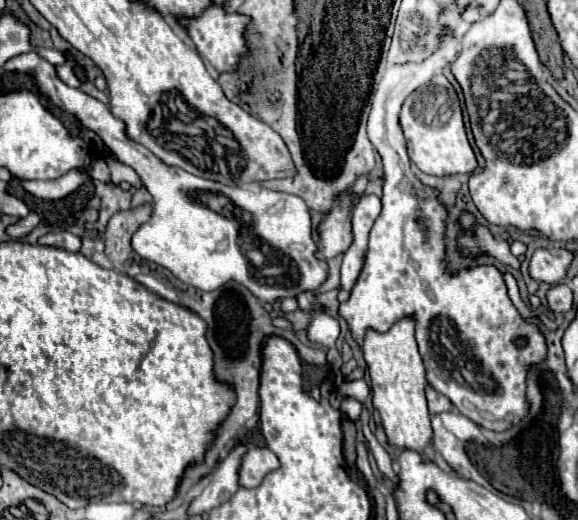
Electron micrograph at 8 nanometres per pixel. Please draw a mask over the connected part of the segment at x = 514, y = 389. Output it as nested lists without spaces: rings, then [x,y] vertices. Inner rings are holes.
[[[455,38],[443,40],[439,52],[433,54],[431,60],[425,60],[425,62],[421,62],[421,64],[403,64],[403,66],[391,66],[391,68],[387,68],[387,72],[385,72],[385,76],[383,76],[383,80],[379,82],[379,88],[377,88],[377,92],[375,92],[373,106],[371,106],[371,114],[369,114],[369,124],[367,124],[367,134],[369,134],[371,144],[377,148],[377,152],[381,154],[381,160],[383,160],[383,198],[381,198],[383,210],[381,210],[381,216],[375,220],[375,226],[371,228],[371,234],[369,234],[369,248],[367,248],[367,256],[365,256],[363,270],[361,270],[361,274],[359,274],[359,278],[357,278],[353,290],[351,290],[349,300],[339,306],[339,314],[345,318],[345,322],[347,322],[347,326],[349,326],[349,332],[351,332],[353,340],[355,340],[359,346],[361,346],[361,342],[363,342],[363,338],[365,338],[365,330],[385,332],[385,330],[389,330],[389,326],[393,326],[393,322],[397,322],[397,318],[413,318],[413,322],[415,322],[415,338],[417,338],[417,344],[419,344],[419,354],[421,354],[421,358],[423,358],[423,362],[425,362],[427,382],[429,382],[437,392],[441,392],[443,396],[447,396],[447,398],[457,406],[457,410],[459,410],[461,414],[469,416],[469,418],[471,418],[473,422],[477,422],[479,426],[483,426],[483,428],[487,428],[487,430],[493,430],[493,432],[505,432],[505,430],[509,430],[511,426],[519,424],[519,422],[529,414],[529,398],[527,398],[527,392],[525,392],[525,388],[527,388],[527,386],[525,386],[525,378],[527,378],[527,372],[531,370],[531,366],[535,366],[535,364],[539,364],[539,362],[545,360],[545,356],[547,356],[547,340],[545,340],[543,332],[539,330],[539,326],[537,326],[535,322],[525,320],[525,318],[519,314],[519,310],[513,306],[513,302],[511,302],[511,298],[509,298],[509,294],[507,294],[507,286],[505,286],[505,282],[503,282],[503,276],[501,276],[501,272],[499,272],[495,266],[471,266],[471,268],[461,270],[461,272],[457,272],[457,274],[449,274],[449,270],[447,270],[447,242],[445,242],[445,234],[447,234],[447,214],[449,214],[449,212],[447,212],[447,206],[441,202],[441,196],[439,196],[441,192],[439,192],[437,188],[431,188],[431,186],[421,184],[421,182],[417,180],[417,176],[411,172],[411,168],[409,168],[409,156],[407,156],[407,146],[405,146],[405,136],[401,134],[401,124],[399,124],[399,112],[401,112],[401,106],[403,106],[405,98],[407,98],[411,92],[415,92],[417,88],[425,86],[425,82],[429,82],[429,80],[433,78],[433,74],[435,74],[435,72],[441,72],[441,68],[445,66],[439,56],[443,56],[443,58],[447,56],[447,64],[451,64],[451,62],[455,60],[455,56],[457,56],[457,52],[455,52]],[[519,336],[527,338],[527,346],[519,348],[519,346],[513,342],[513,340],[519,338]]]

